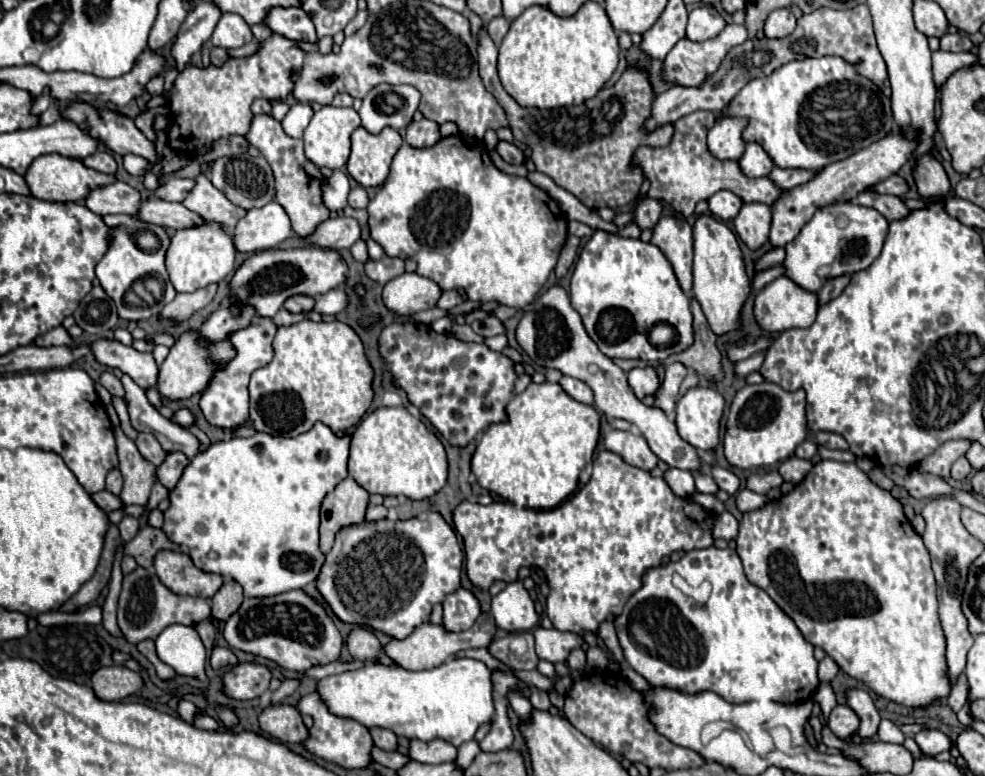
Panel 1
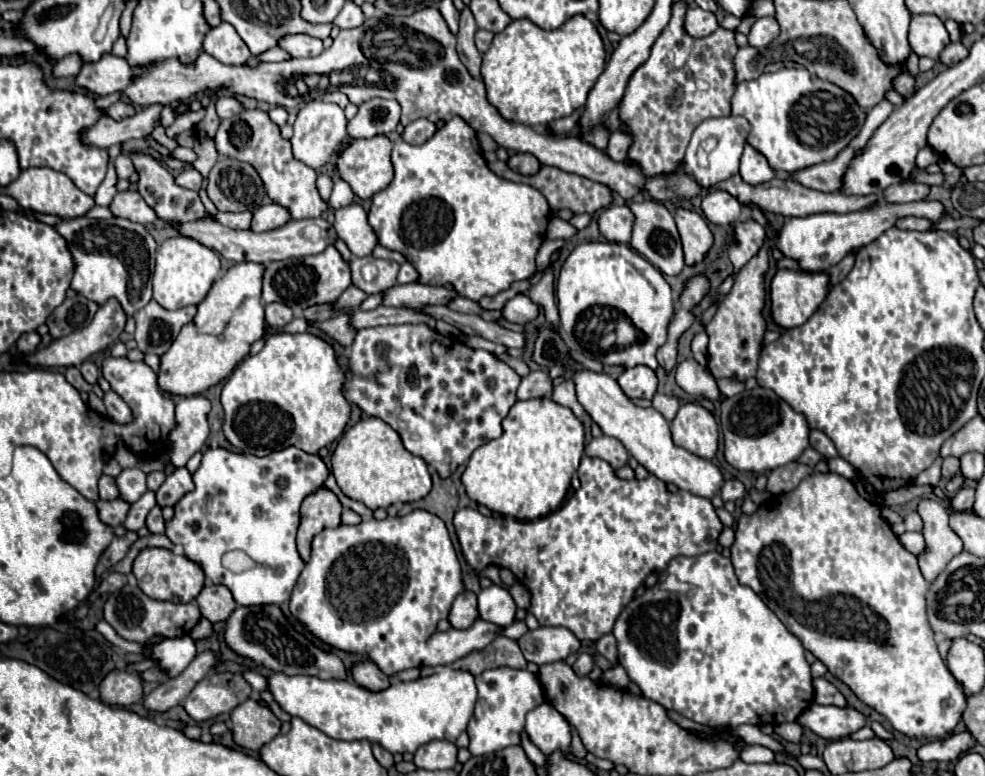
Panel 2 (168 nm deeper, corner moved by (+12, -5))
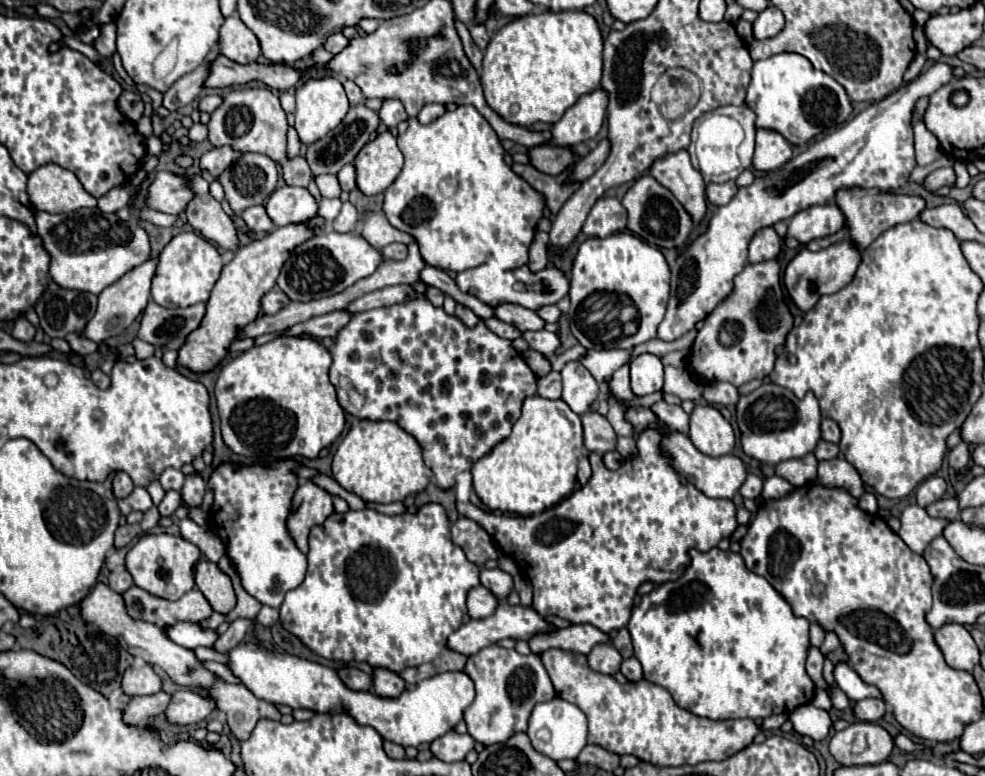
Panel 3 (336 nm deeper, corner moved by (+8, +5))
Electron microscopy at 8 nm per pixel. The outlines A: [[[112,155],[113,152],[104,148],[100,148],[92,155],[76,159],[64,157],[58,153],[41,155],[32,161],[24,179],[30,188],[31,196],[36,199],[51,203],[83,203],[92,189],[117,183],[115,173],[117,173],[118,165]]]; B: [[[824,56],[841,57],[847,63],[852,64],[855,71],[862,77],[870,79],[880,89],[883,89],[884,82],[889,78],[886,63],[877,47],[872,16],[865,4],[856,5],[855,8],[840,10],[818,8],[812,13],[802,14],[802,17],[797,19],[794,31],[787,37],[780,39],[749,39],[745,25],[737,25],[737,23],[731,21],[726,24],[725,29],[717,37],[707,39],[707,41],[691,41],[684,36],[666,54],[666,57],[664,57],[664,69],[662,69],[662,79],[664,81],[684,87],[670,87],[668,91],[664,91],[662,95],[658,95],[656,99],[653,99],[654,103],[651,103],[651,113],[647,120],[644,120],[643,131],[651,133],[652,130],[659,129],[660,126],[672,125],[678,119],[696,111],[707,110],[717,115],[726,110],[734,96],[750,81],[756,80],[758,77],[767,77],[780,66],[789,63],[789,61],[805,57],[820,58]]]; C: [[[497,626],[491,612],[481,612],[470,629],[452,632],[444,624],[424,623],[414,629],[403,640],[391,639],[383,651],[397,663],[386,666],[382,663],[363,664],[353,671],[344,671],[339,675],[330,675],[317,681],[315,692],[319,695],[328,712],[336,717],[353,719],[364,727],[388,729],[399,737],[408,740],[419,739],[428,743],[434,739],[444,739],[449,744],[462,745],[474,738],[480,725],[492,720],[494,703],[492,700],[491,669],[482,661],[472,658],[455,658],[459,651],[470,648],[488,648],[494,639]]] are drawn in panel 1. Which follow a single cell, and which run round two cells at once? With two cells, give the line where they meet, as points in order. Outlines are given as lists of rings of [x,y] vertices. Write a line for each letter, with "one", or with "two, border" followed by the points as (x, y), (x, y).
A: two, border (79, 158), (89, 168), (114, 175)
B: two, border (748, 38), (733, 46), (725, 54), (718, 68), (699, 87), (684, 87)
C: two, border (453, 657), (449, 657), (437, 666), (427, 669), (409, 670), (398, 666)

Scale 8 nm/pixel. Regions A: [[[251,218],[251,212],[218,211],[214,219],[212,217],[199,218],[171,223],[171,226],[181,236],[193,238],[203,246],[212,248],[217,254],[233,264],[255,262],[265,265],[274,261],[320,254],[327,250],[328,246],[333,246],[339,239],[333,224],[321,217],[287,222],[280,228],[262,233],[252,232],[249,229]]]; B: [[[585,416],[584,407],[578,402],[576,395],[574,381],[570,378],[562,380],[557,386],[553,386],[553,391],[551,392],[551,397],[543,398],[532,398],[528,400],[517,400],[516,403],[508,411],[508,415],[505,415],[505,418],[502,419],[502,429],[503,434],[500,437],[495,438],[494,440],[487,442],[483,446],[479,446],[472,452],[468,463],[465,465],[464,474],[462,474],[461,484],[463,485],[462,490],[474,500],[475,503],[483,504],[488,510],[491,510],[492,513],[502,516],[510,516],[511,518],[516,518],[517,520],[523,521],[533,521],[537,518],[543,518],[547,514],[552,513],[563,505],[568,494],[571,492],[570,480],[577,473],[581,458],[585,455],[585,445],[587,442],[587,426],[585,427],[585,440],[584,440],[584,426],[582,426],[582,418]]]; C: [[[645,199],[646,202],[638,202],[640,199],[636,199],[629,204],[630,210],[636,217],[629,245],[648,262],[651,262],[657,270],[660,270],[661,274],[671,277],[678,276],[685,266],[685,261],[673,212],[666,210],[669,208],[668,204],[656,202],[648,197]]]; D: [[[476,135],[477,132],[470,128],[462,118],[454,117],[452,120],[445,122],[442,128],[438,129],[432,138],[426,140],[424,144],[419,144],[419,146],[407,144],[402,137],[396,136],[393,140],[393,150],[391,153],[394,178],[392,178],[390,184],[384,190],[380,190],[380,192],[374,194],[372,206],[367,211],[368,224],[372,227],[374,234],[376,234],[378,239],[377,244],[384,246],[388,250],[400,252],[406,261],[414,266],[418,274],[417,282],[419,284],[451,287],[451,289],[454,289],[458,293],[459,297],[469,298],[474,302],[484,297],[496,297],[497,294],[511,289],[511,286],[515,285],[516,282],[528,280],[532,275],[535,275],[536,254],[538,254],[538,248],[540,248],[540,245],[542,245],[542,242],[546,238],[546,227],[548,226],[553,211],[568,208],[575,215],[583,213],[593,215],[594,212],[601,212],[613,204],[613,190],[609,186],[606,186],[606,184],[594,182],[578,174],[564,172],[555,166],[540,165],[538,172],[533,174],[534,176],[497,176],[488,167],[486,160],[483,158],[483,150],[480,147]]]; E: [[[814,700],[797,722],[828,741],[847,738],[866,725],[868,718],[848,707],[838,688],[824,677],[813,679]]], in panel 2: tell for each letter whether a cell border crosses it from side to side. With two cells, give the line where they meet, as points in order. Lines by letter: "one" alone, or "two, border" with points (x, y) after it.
A: two, border (213, 219), (234, 229), (248, 229)
B: two, border (551, 396), (554, 401), (565, 405), (581, 418)
C: one
D: two, border (501, 177), (527, 183), (537, 189), (547, 201), (552, 211)
E: two, border (813, 702), (830, 704), (847, 707)

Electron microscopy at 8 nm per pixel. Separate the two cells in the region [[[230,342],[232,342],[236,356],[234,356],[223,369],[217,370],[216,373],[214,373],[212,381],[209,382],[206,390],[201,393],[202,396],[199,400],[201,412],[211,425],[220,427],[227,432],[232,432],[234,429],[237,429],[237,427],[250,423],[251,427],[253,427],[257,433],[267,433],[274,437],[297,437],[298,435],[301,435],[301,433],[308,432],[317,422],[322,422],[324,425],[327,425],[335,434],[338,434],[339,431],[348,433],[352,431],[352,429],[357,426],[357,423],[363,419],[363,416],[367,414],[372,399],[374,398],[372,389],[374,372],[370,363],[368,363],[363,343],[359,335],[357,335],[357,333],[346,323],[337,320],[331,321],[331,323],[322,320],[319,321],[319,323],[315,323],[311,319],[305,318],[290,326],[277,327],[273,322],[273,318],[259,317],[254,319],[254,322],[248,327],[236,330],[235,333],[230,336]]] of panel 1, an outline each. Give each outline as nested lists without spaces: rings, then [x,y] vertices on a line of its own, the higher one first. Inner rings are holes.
[[[259,317],[254,319],[254,322],[248,327],[236,330],[230,336],[230,342],[232,342],[236,356],[223,369],[214,373],[212,381],[201,393],[202,396],[199,400],[201,412],[211,425],[232,432],[237,427],[250,423],[248,384],[252,373],[267,365],[274,358],[272,340],[274,340],[276,333],[277,326],[273,322],[273,318]]]
[[[305,318],[290,326],[280,326],[277,327],[277,333],[274,340],[272,340],[272,347],[274,350],[274,358],[272,358],[272,361],[268,362],[267,365],[264,365],[264,367],[256,369],[256,371],[252,373],[248,384],[250,424],[257,433],[267,433],[274,437],[297,437],[298,435],[301,435],[301,433],[308,432],[317,422],[322,422],[324,425],[327,425],[335,434],[338,434],[339,431],[348,433],[352,431],[352,429],[357,426],[357,423],[363,419],[363,416],[367,414],[372,399],[374,398],[372,389],[374,372],[370,363],[368,363],[363,343],[359,335],[357,335],[357,333],[346,323],[337,320],[331,321],[331,323],[322,320],[319,321],[319,323],[315,323],[311,319]]]

